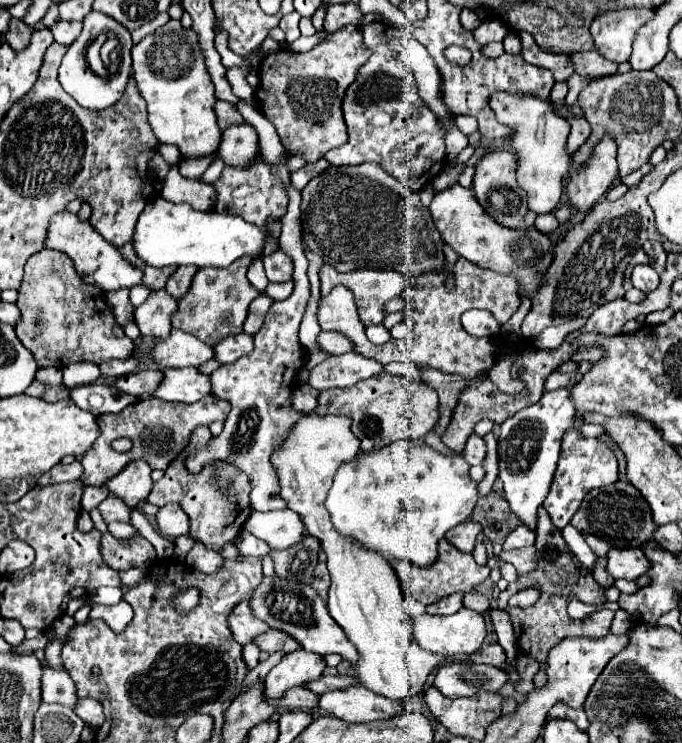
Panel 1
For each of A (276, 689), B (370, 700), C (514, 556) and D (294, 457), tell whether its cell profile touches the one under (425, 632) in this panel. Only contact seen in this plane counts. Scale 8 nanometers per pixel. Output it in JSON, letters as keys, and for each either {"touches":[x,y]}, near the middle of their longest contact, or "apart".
{"A":"apart","B":"apart","C":"apart","D":{"touches":[416,640]}}

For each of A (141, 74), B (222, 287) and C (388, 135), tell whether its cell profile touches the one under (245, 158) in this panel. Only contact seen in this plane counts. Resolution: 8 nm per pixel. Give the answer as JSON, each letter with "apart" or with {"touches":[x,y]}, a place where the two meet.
{"A":{"touches":[219,143]},"B":"apart","C":"apart"}

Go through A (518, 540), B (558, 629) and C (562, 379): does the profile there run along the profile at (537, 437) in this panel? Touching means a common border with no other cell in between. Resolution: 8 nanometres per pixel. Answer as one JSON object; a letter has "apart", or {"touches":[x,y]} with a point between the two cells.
{"A":{"touches":[528,528]},"B":{"touches":[537,519]},"C":{"touches":[558,388]}}

